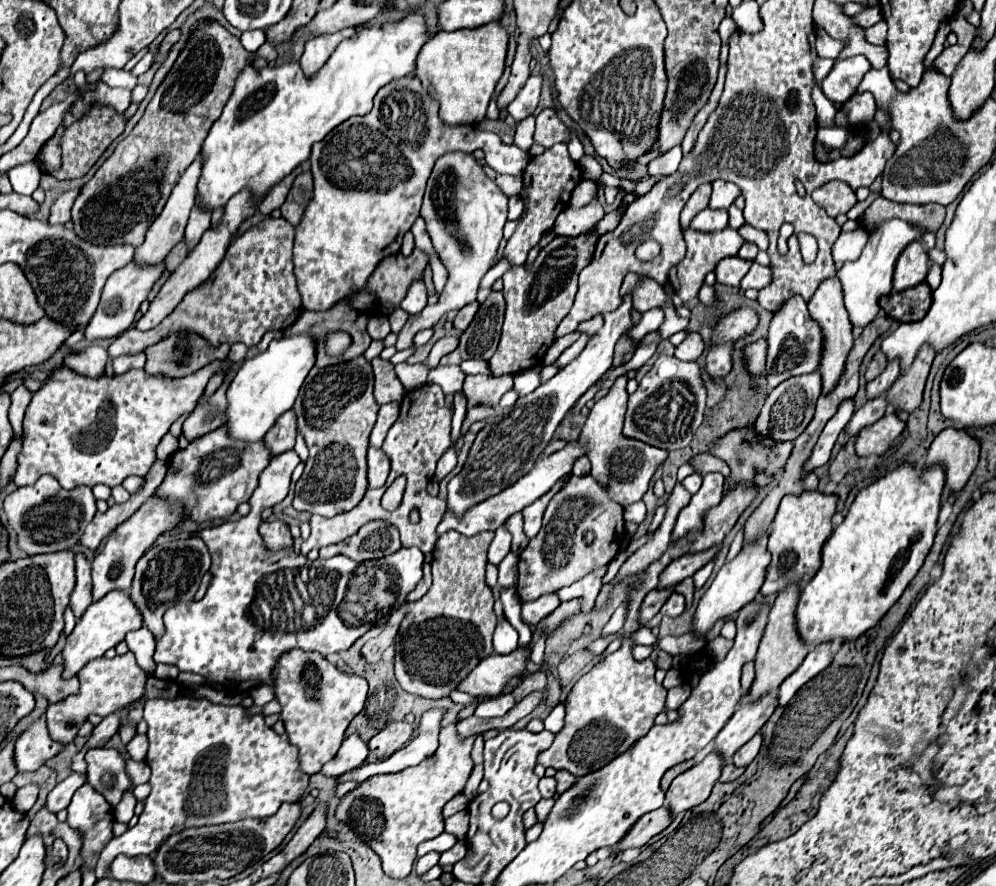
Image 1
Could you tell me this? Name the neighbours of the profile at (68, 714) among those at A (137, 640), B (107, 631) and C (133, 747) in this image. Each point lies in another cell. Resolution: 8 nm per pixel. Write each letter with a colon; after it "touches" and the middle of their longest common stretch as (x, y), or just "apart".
A: touches (136, 660)
B: touches (87, 663)
C: apart

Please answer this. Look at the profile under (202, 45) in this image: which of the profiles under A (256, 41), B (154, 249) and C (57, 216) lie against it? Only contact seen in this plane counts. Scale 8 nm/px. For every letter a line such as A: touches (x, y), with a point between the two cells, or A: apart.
A: touches (243, 46)
B: touches (166, 201)
C: touches (73, 204)

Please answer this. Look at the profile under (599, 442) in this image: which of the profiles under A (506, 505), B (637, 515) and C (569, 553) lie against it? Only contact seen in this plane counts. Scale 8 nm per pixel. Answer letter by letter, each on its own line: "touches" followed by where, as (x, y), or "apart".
A: touches (582, 446)
B: touches (633, 502)
C: touches (604, 491)

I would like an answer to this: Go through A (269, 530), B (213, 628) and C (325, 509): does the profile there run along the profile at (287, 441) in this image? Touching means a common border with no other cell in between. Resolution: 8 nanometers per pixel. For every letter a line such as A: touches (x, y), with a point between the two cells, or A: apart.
A: apart
B: touches (282, 452)
C: touches (296, 419)

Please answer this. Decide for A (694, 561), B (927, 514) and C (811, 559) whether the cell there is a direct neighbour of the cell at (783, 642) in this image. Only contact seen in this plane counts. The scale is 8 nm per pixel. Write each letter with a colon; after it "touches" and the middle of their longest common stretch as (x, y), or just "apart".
A: apart
B: touches (795, 624)
C: touches (786, 587)

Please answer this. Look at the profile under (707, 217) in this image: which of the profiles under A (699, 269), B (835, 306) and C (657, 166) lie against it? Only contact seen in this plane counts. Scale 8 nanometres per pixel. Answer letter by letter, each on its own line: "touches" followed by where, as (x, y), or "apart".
A: touches (708, 232)
B: apart
C: apart

